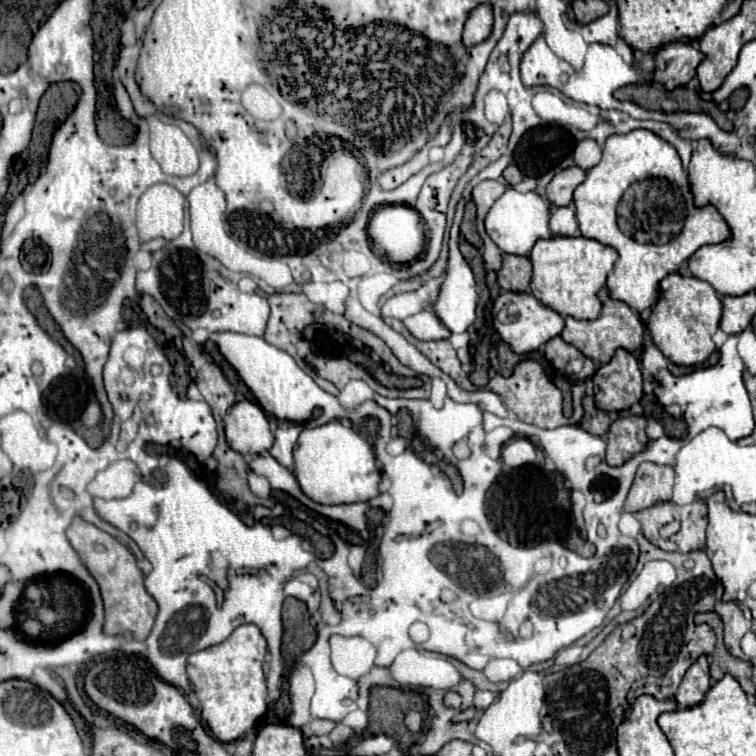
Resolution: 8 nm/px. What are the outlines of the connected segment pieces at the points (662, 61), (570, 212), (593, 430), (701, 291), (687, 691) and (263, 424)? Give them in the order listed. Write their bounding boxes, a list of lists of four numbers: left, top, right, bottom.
[[652,42,704,90],[550,206,580,236],[580,396,612,436],[648,274,722,366],[676,656,710,708],[224,400,274,454]]

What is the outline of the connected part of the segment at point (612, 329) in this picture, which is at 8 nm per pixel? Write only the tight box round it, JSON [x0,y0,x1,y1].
[562,288,644,364]

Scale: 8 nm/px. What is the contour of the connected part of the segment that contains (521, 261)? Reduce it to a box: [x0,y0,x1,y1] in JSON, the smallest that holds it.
[498,254,532,292]

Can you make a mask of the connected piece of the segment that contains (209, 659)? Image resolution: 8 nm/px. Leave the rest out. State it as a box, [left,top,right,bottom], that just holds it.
[188,624,266,742]

